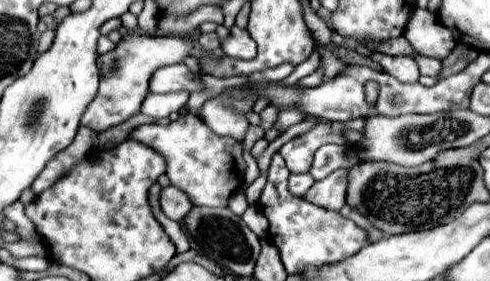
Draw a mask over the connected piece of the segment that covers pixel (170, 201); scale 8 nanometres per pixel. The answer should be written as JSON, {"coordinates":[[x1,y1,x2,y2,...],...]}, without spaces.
{"coordinates":[[173,185,161,189,159,205,161,205,163,213,165,213,169,219,177,221,177,223,183,223,183,217,185,217,185,215,191,211,191,207,193,207,191,201,189,201,189,197,185,197,185,195,181,193,181,189,177,189,177,187,173,187]]}

